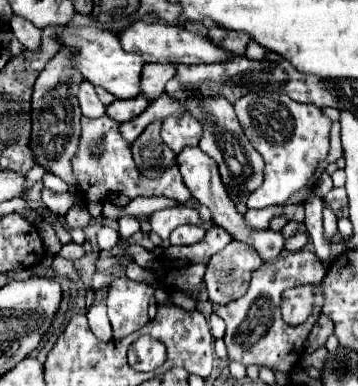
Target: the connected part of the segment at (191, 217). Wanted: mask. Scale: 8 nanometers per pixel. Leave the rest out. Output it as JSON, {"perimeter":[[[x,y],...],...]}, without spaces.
{"perimeter":[[[177,206],[177,208],[159,210],[159,212],[151,214],[149,224],[151,224],[151,230],[155,234],[159,234],[163,240],[167,240],[169,234],[181,224],[197,224],[197,226],[203,226],[205,230],[209,230],[213,226],[211,220],[209,222],[201,222],[199,212],[195,208],[189,208],[189,206]]]}

